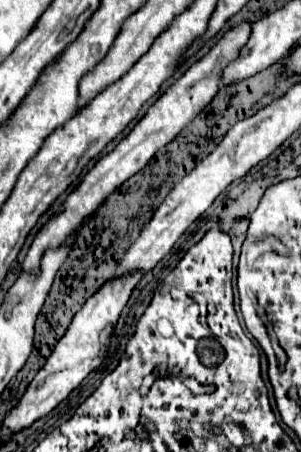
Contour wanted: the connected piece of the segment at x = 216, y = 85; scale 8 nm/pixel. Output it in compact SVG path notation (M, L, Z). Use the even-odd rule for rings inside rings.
M243 21L239 25L233 25L229 31L225 31L225 35L209 49L209 53L205 57L201 57L197 63L193 63L143 115L143 119L131 129L131 133L117 143L117 147L107 153L105 157L101 157L83 177L83 181L71 191L71 195L63 201L61 205L61 213L53 213L51 219L39 229L39 233L35 235L27 257L23 261L23 273L39 273L41 269L41 259L45 255L47 249L59 249L69 235L85 221L85 217L89 217L101 203L103 199L107 199L119 185L123 185L123 181L127 181L131 175L135 175L137 171L141 171L149 159L161 149L165 147L169 141L173 141L199 113L203 113L209 103L213 101L213 97L217 95L217 91L221 89L221 79L223 79L223 67L227 67L231 61L235 61L235 57L239 55L239 49L243 49L243 45L247 43L251 35L251 23Z

